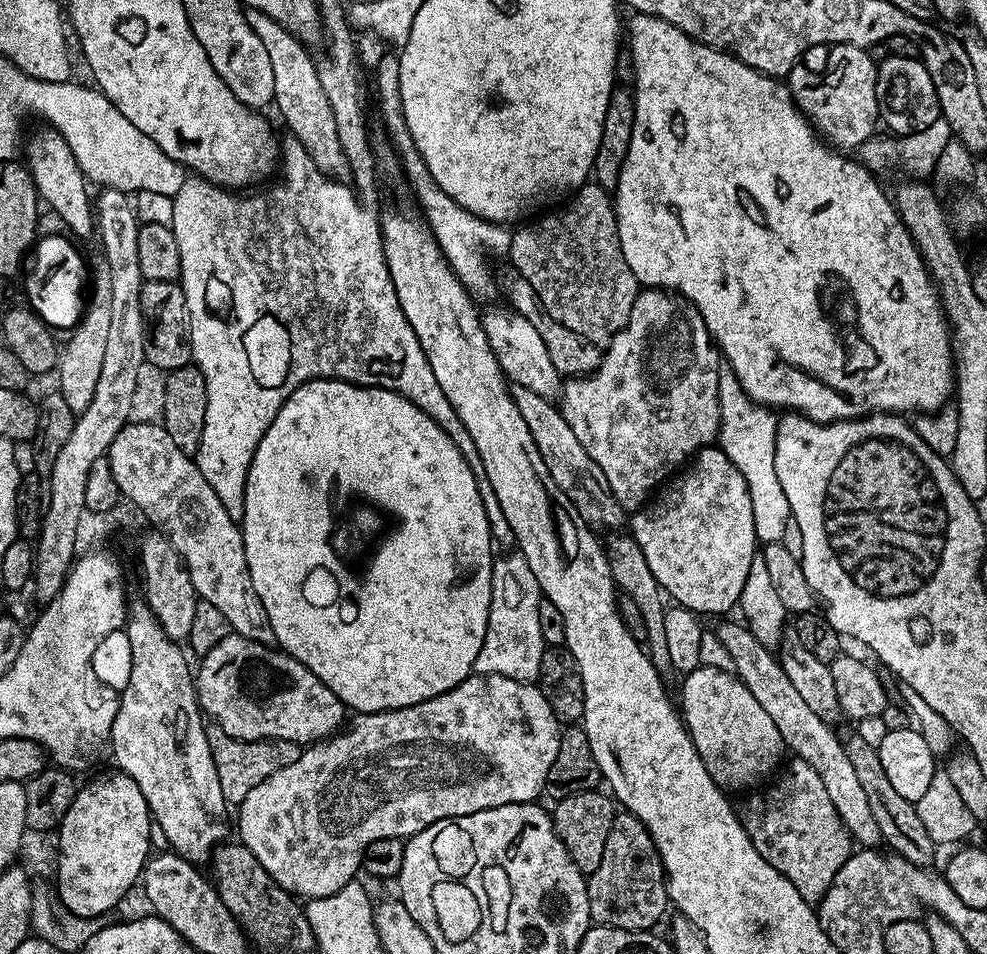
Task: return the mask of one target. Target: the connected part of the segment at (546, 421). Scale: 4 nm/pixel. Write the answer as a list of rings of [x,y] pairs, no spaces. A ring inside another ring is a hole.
[[[513,385],[510,391],[538,446],[538,454],[542,454],[542,462],[546,462],[546,470],[550,470],[550,478],[554,478],[558,490],[562,490],[562,494],[566,494],[566,498],[574,502],[574,510],[578,510],[578,514],[588,525],[597,529],[623,529],[620,527],[623,524],[625,527],[626,509],[620,505],[618,498],[614,498],[606,482],[606,474],[602,474],[598,462],[594,462],[594,458],[586,454],[582,442],[578,442],[574,430],[570,430],[570,422],[566,422],[559,407],[551,399],[538,395],[528,388]]]

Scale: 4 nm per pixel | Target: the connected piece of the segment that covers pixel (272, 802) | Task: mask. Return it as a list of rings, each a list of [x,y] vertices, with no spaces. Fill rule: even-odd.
[[[473,674],[467,676],[462,683],[454,686],[446,694],[438,694],[434,698],[430,698],[426,702],[418,702],[414,706],[406,706],[405,708],[395,708],[389,712],[370,712],[360,714],[355,717],[356,721],[349,723],[347,727],[329,736],[326,740],[317,740],[315,744],[305,747],[301,751],[298,762],[290,762],[290,766],[282,766],[282,770],[274,770],[274,774],[270,774],[270,778],[266,778],[262,782],[258,782],[258,786],[254,786],[254,790],[250,790],[250,794],[246,794],[246,798],[238,805],[240,812],[240,836],[239,843],[245,844],[250,850],[250,854],[254,854],[254,858],[258,858],[258,862],[262,862],[262,866],[266,866],[266,874],[270,874],[270,878],[274,878],[274,882],[278,882],[278,886],[282,886],[282,890],[292,893],[297,898],[307,898],[308,900],[321,900],[323,896],[334,894],[338,890],[342,890],[342,886],[353,883],[357,879],[356,871],[361,871],[364,862],[364,851],[370,846],[370,842],[378,842],[378,838],[390,838],[391,836],[399,836],[407,838],[418,834],[422,830],[426,830],[426,826],[430,826],[439,820],[449,820],[455,816],[465,816],[466,814],[474,814],[478,810],[490,810],[498,806],[506,806],[507,804],[531,804],[537,799],[543,788],[548,784],[548,775],[554,766],[554,758],[558,758],[558,746],[560,745],[560,734],[562,731],[561,721],[556,719],[554,710],[550,710],[550,702],[546,702],[546,698],[542,694],[542,690],[535,683],[515,680],[514,678],[506,678],[505,676],[482,676]]]

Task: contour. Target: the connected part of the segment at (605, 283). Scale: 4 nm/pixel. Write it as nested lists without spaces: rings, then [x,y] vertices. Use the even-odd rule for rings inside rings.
[[[585,182],[567,203],[557,207],[555,210],[549,211],[547,214],[541,215],[539,218],[533,219],[529,224],[532,224],[529,228],[515,229],[515,231],[512,232],[512,244],[507,250],[507,255],[509,257],[512,256],[512,264],[516,267],[513,269],[515,269],[519,276],[526,278],[526,282],[530,282],[530,286],[534,290],[534,294],[538,294],[542,306],[554,319],[558,322],[562,322],[562,326],[574,330],[574,334],[582,334],[582,338],[590,338],[590,342],[606,346],[626,326],[626,322],[630,318],[630,310],[634,310],[636,295],[642,291],[642,285],[634,278],[634,270],[630,270],[630,265],[626,262],[626,254],[622,254],[622,242],[618,242],[616,210],[609,189],[603,188],[601,184],[595,182]]]

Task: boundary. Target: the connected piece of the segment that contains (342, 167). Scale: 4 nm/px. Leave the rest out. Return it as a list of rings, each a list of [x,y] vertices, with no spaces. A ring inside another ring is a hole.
[[[249,11],[248,21],[250,30],[254,30],[262,46],[266,46],[266,55],[274,70],[274,108],[280,111],[285,126],[292,131],[289,132],[291,137],[300,142],[312,161],[327,176],[344,178],[350,172],[348,155],[338,138],[338,122],[334,118],[330,98],[326,98],[326,90],[322,90],[322,82],[316,72],[317,61],[312,60],[311,54],[304,49],[307,48],[305,41],[286,31],[278,21],[264,12]]]

